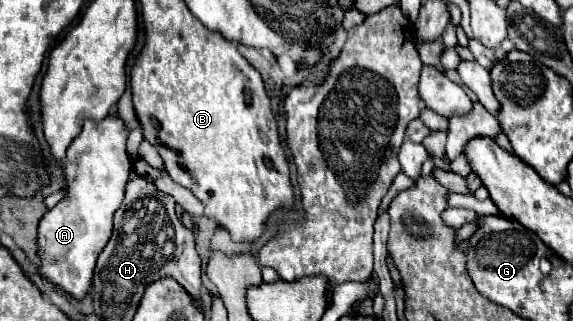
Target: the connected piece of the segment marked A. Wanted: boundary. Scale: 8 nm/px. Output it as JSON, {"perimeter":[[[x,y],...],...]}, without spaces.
{"perimeter":[[[108,115],[100,123],[86,121],[82,133],[68,147],[62,165],[66,197],[48,209],[38,225],[40,273],[76,301],[82,301],[92,287],[96,259],[112,235],[112,217],[126,193],[132,171],[126,137],[128,131],[118,115]]]}

